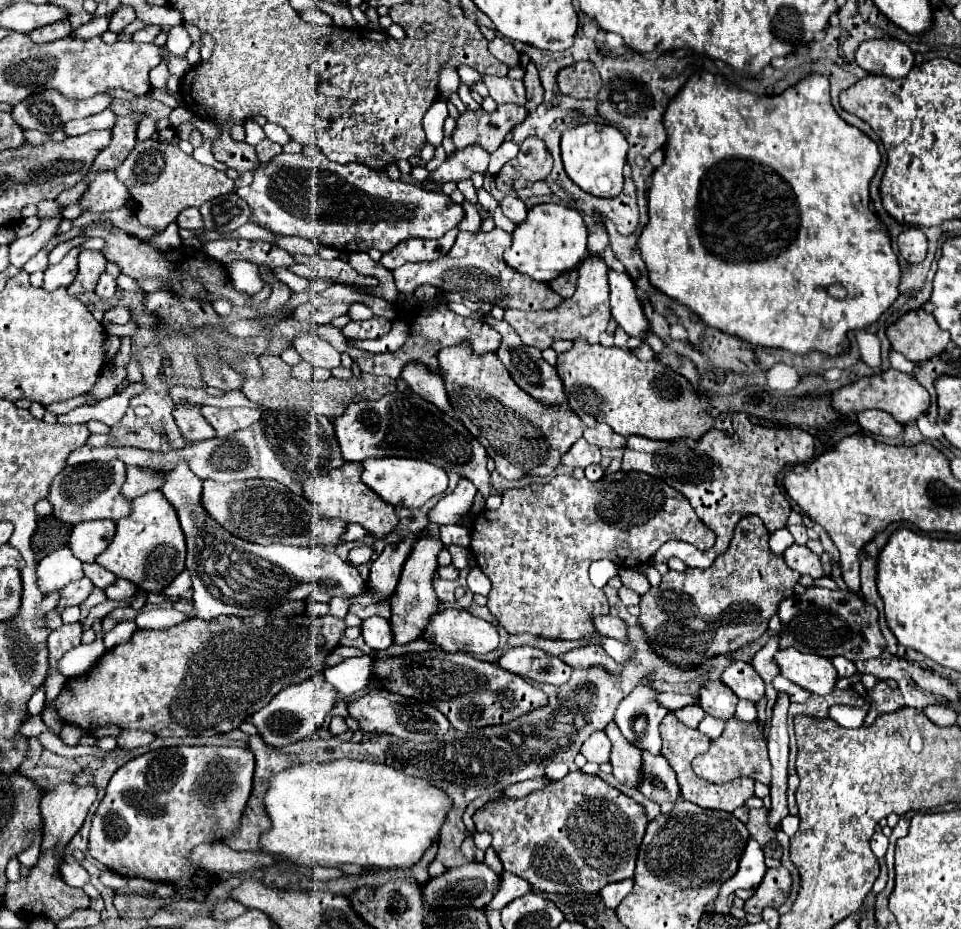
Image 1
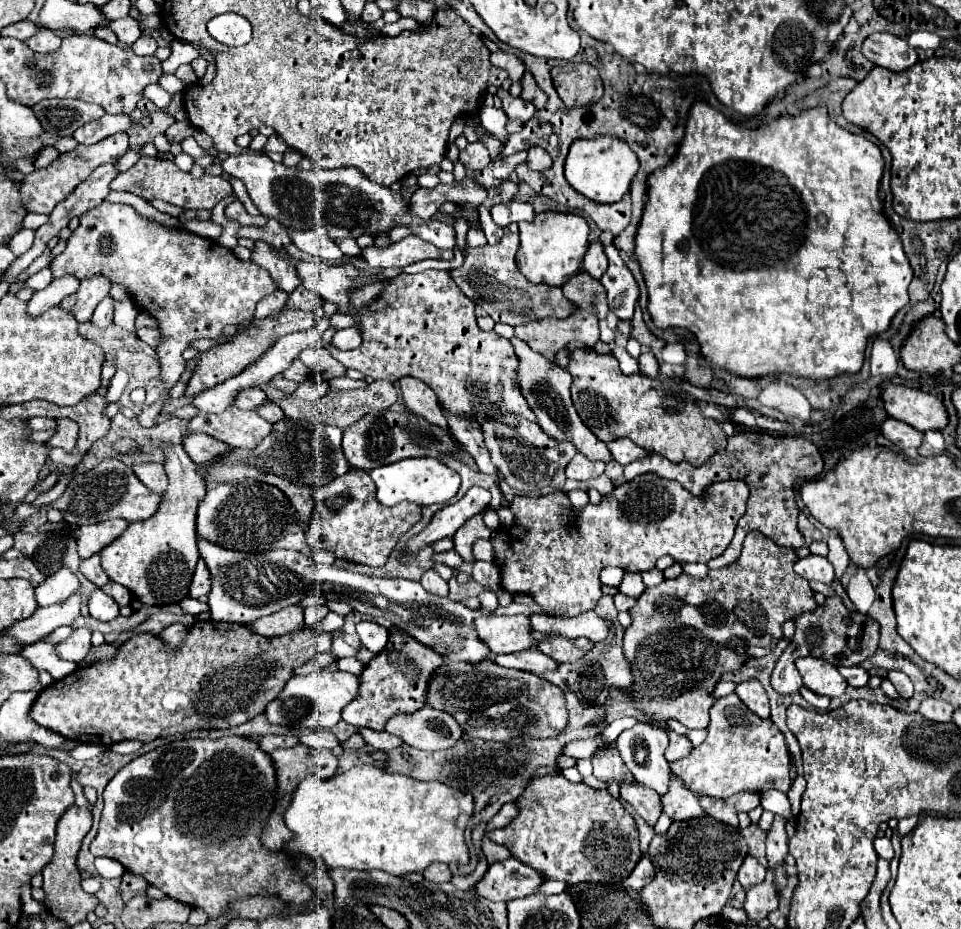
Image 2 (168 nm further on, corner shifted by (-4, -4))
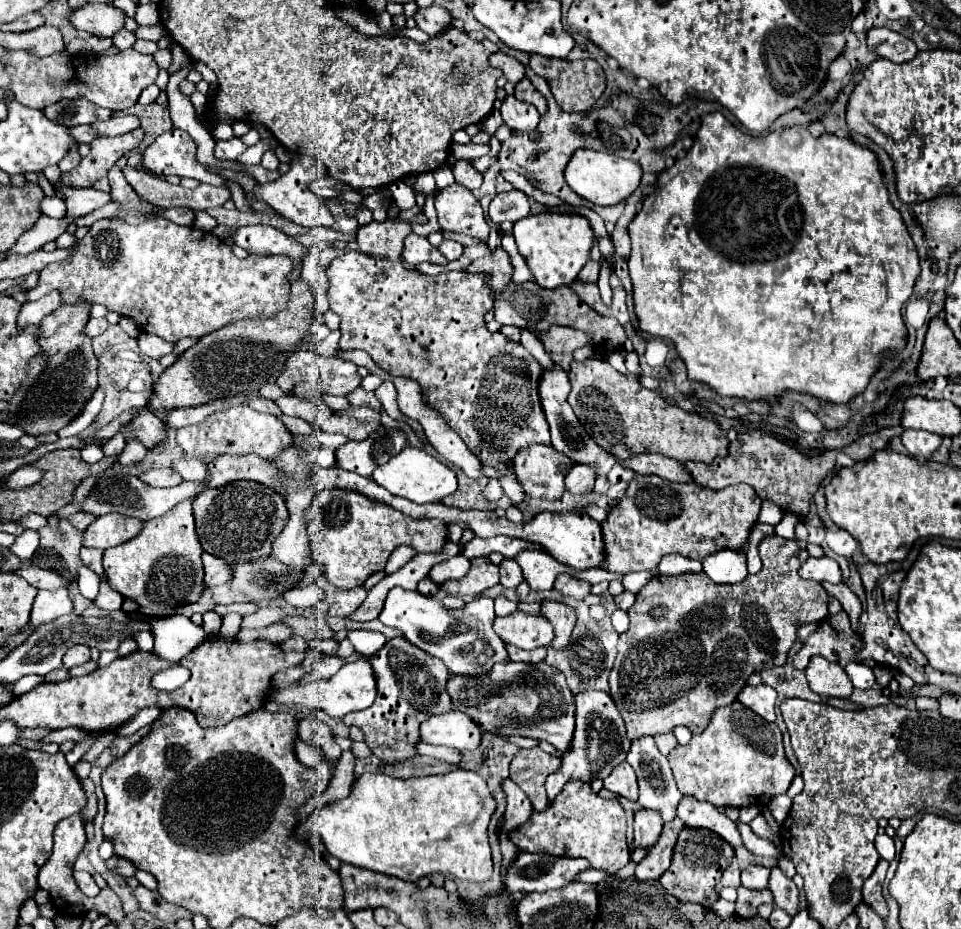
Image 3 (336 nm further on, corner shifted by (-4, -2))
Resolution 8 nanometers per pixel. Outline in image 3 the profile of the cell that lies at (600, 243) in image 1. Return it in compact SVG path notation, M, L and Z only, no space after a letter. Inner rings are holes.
M587 261L587 265L583 267L581 275L579 275L579 281L585 281L585 283L597 283L599 279L599 261Z

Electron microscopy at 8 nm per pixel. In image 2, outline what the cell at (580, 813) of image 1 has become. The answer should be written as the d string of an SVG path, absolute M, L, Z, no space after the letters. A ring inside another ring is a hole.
M551 773L547 777L535 777L529 787L515 799L515 807L519 809L517 817L491 833L491 841L511 849L511 855L525 865L539 869L539 873L547 873L547 881L565 881L567 885L579 883L621 883L641 859L639 851L639 831L635 819L625 811L619 799L611 797L607 789L593 789L585 783L569 783L561 773Z

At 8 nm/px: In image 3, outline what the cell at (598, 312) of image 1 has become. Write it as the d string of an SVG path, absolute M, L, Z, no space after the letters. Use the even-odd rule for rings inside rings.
M551 327L547 333L539 335L539 339L553 363L559 365L565 373L569 371L569 363L573 361L573 351L587 345L587 335L571 327Z

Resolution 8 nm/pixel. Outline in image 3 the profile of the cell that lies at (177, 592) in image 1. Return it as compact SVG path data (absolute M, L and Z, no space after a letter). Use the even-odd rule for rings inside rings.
M203 553L203 567L205 567L205 585L207 587L223 585L233 577L233 573L229 571L231 563L227 563L223 559L217 559L209 553Z

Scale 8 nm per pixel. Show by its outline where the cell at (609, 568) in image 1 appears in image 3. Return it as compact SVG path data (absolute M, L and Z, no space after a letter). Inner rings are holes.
M641 571L641 573L627 573L623 577L623 587L625 591L631 591L631 593L639 593L643 589L643 585L647 585L651 581L651 573L649 571Z

